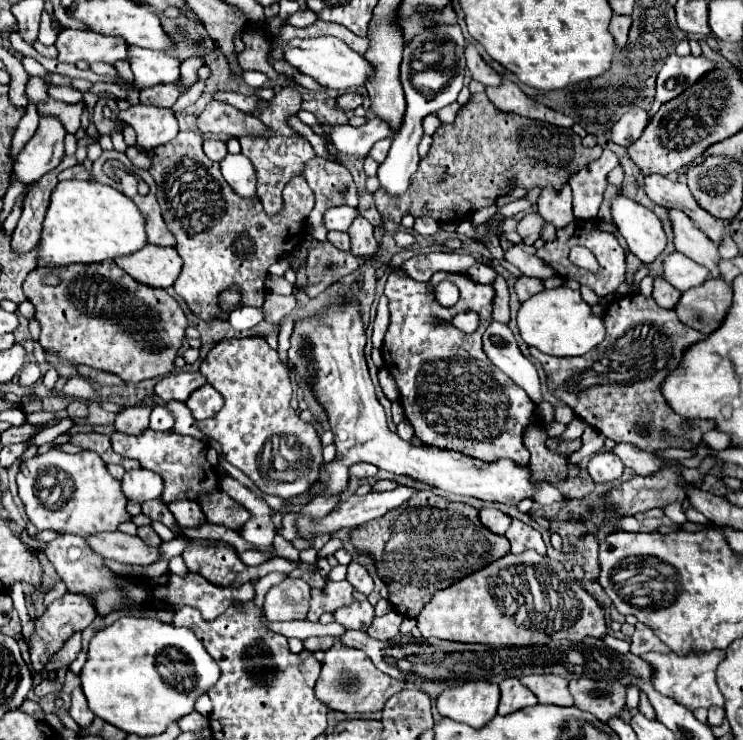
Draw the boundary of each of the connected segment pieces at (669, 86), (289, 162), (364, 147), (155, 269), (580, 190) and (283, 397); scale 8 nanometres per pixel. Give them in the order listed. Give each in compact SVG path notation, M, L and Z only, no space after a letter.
M676 53L670 55L658 73L656 99L660 103L666 103L678 97L712 69L716 69L716 63L712 63L706 57L692 57L692 55L680 57Z
M288 85L282 87L270 101L261 100L256 108L256 117L263 121L268 131L264 135L246 135L240 137L242 153L252 161L256 175L258 175L258 197L264 205L264 211L268 215L276 215L282 209L282 189L284 185L302 173L302 167L306 161L310 161L316 153L312 145L298 135L292 127L288 126L288 117L296 115L302 105L302 95L296 91L296 87Z
M370 119L362 127L334 125L330 137L338 151L366 157L378 139L392 137L392 127L388 127L388 123L384 123L382 119Z
M148 243L142 251L116 259L116 265L142 285L168 289L180 275L182 259L174 247L158 247Z
M604 149L602 157L596 163L590 163L588 167L580 169L576 175L570 177L570 187L574 195L574 215L576 219L596 219L598 207L602 203L602 193L608 187L606 175L618 167L618 157Z
M260 337L250 339L224 339L220 341L208 357L200 365L202 375L208 379L208 383L224 397L224 407L218 415L198 421L198 427L202 433L206 433L210 439L214 439L224 457L238 469L242 469L254 485L266 493L266 495L278 495L282 499L292 499L292 495L302 495L316 483L320 477L322 467L322 443L312 427L312 423L306 423L292 407L292 383L288 377L288 367L282 365L278 359L278 353L270 349L270 345Z

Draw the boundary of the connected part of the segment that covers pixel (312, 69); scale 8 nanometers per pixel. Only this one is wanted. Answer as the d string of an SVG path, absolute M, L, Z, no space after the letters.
M318 37L318 39L292 39L284 43L282 57L296 67L300 73L312 77L322 87L330 89L358 89L364 87L368 75L372 73L372 65L356 51L352 51L344 41L336 37Z

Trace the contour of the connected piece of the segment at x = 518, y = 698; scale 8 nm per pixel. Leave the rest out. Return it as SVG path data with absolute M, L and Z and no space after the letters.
M504 679L500 683L500 691L502 691L502 697L498 705L498 715L510 715L538 703L536 695L532 695L532 691L528 691L526 687L522 687L518 679Z

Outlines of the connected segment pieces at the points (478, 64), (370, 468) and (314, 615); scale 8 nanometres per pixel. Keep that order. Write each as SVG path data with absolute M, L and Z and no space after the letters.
M466 45L466 65L468 65L470 73L472 73L472 79L480 81L482 85L496 87L496 85L502 83L502 77L490 65L484 63L484 59L478 55L474 45Z
M356 463L356 465L352 465L350 475L356 475L356 477L374 477L376 471L378 469L374 465L370 465L370 463Z
M328 581L324 589L312 589L312 599L310 599L310 621L318 621L322 613L334 613L336 609L350 605L352 603L352 593L354 587L348 581Z

